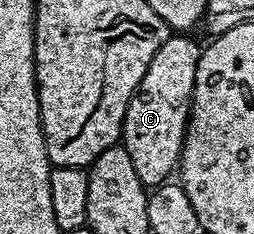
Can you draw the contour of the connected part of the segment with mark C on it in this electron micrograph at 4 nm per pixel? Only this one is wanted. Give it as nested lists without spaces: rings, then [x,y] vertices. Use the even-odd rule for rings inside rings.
[[[174,33],[163,44],[163,48],[159,48],[159,52],[155,52],[155,56],[151,56],[151,64],[147,64],[147,72],[143,72],[143,80],[139,84],[137,92],[131,96],[131,100],[127,104],[127,112],[125,113],[125,119],[123,120],[123,128],[121,129],[120,145],[125,147],[127,156],[131,156],[131,164],[135,164],[135,173],[138,174],[139,180],[147,188],[156,188],[166,181],[165,178],[169,173],[178,169],[181,161],[181,149],[185,147],[185,127],[189,125],[189,116],[191,113],[191,107],[193,105],[193,89],[195,88],[195,72],[197,71],[197,65],[201,59],[201,51],[203,49],[202,43],[197,43],[195,39],[189,38],[193,36],[186,36],[184,33]]]

